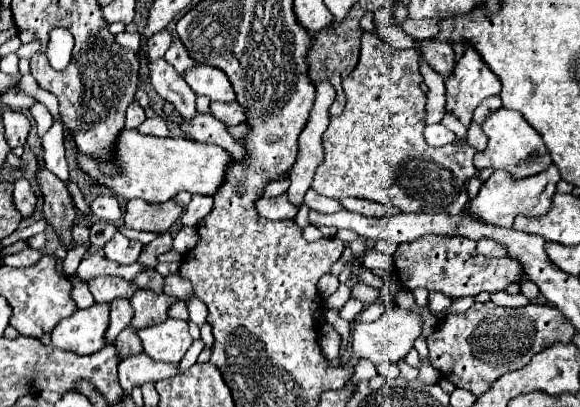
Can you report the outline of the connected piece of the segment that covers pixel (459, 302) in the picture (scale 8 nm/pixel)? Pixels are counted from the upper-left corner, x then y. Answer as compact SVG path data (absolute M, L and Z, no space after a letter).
M464 297L464 299L452 299L452 305L440 315L440 319L444 319L446 315L450 315L450 313L464 313L470 305L474 303L474 299L472 297Z

